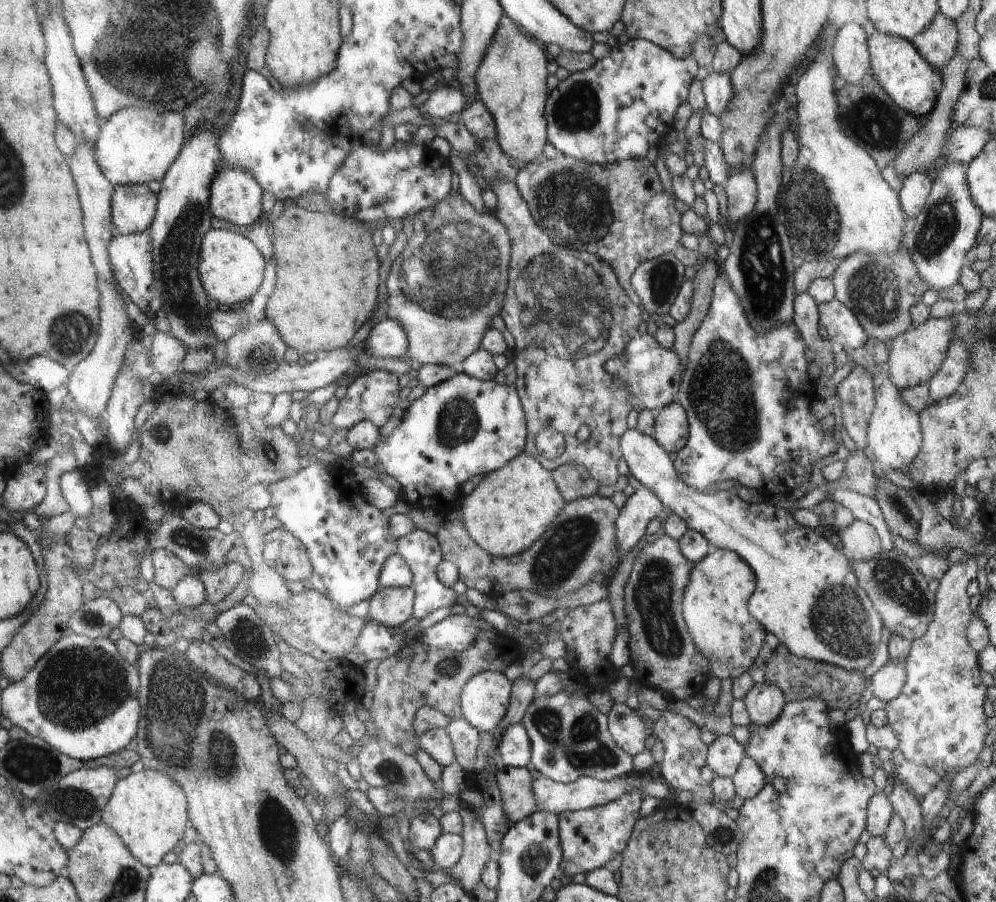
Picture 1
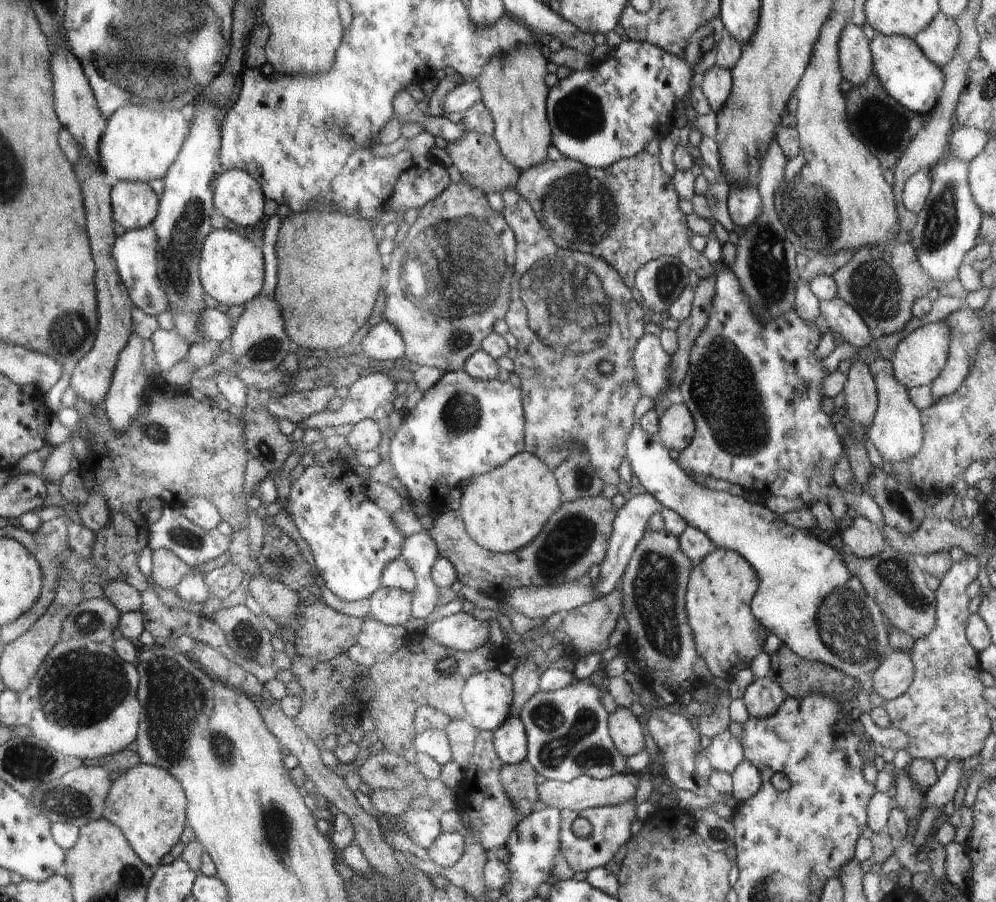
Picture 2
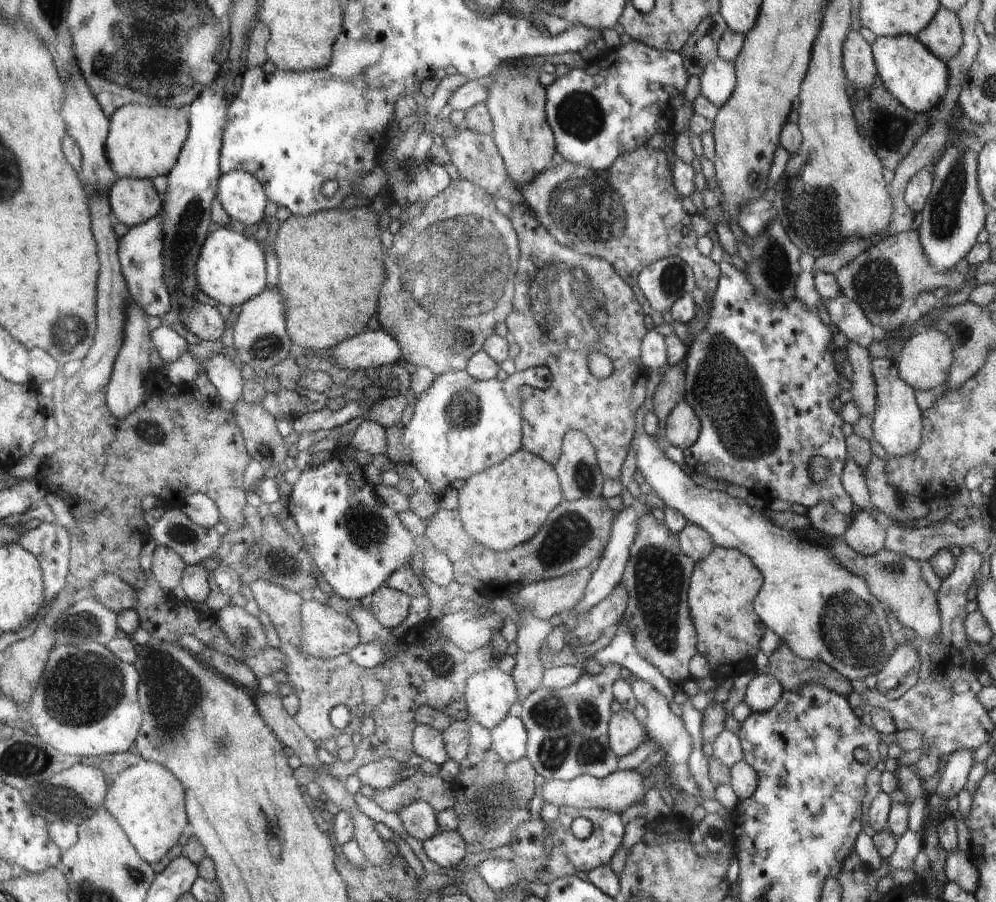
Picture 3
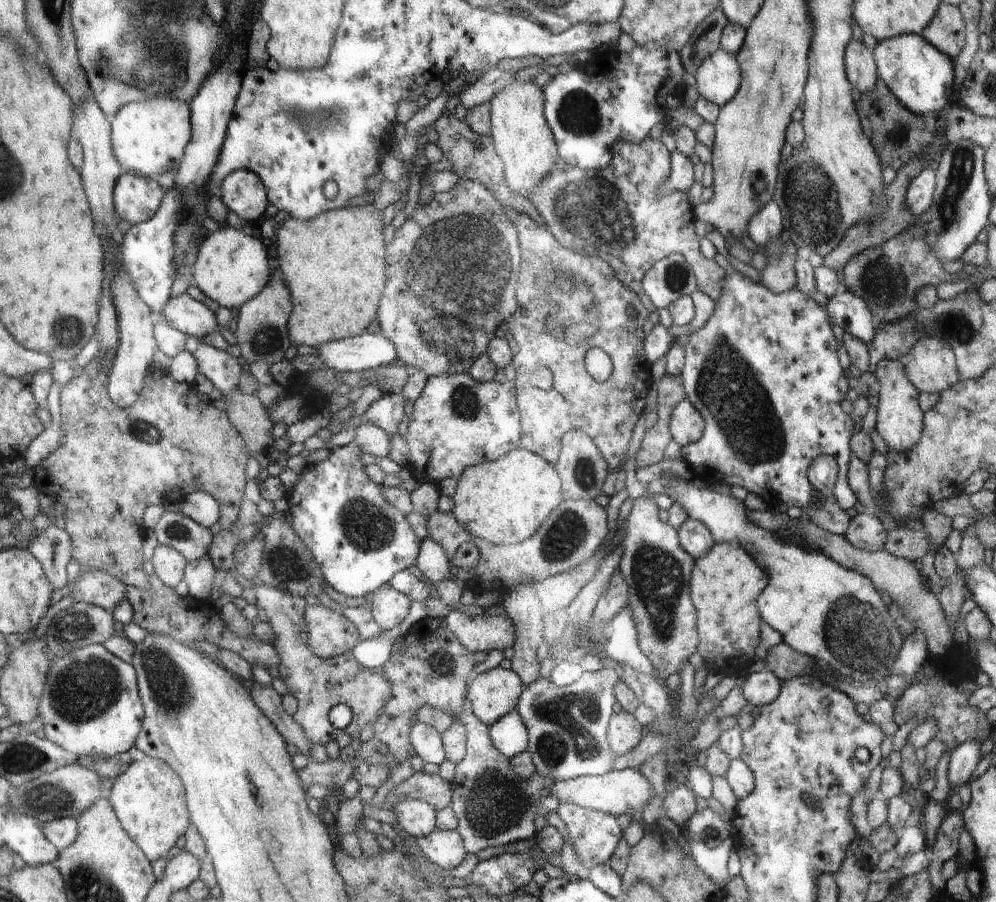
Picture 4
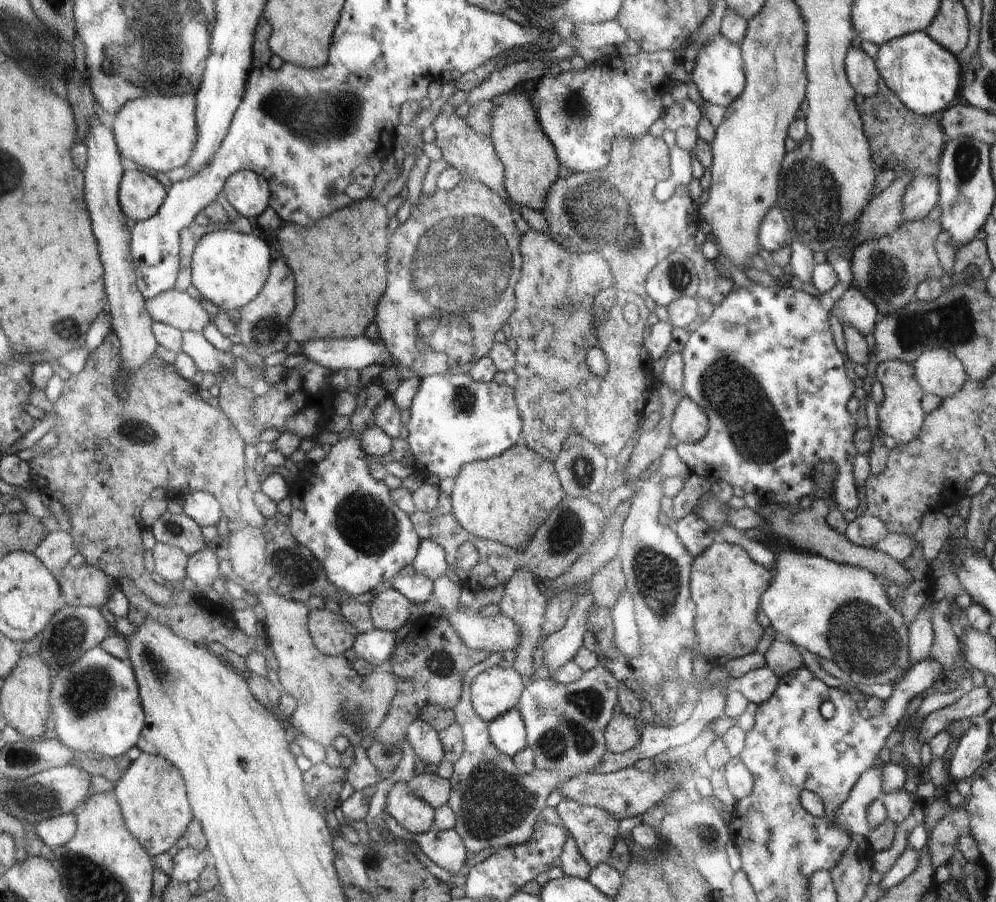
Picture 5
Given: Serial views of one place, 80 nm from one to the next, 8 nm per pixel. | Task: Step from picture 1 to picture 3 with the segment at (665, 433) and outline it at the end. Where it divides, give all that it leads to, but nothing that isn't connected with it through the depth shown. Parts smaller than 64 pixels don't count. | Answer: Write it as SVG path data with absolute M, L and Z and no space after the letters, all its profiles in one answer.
M686 400L680 401L671 411L666 423L665 444L690 448L698 442L701 420Z

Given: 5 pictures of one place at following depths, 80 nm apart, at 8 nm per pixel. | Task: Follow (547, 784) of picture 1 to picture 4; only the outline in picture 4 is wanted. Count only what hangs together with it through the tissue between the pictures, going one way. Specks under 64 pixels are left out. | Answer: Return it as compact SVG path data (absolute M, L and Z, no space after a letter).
M632 767L621 771L609 770L604 775L582 775L572 780L557 781L548 790L548 795L554 794L561 802L570 802L584 808L611 813L616 819L640 812L654 796L654 790L648 784L647 777L642 776L637 768Z

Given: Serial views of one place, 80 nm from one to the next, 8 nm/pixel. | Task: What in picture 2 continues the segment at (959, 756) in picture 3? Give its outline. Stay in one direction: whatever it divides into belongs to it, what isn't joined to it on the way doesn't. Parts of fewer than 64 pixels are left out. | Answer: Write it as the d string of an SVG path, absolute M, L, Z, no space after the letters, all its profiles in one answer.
M956 759L948 760L941 777L928 790L924 790L925 806L934 806L940 809L947 802L953 800L963 777L962 762Z

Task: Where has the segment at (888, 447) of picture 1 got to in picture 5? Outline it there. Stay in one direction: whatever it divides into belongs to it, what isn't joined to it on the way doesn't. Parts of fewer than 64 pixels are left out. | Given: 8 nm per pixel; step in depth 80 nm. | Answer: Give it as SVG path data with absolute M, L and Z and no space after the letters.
M888 359L878 364L875 376L882 383L884 392L884 400L878 410L879 430L886 436L892 436L898 444L916 440L926 414L921 405L924 392L915 377L915 368L907 362Z

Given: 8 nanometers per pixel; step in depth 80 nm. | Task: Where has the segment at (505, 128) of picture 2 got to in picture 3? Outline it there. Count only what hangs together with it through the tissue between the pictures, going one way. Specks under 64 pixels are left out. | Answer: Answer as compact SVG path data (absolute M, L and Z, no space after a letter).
M526 60L507 61L494 74L495 82L489 88L487 107L493 122L493 139L503 158L503 163L512 182L523 189L541 173L552 166L554 148L553 129L546 122L547 90L540 86L540 72Z

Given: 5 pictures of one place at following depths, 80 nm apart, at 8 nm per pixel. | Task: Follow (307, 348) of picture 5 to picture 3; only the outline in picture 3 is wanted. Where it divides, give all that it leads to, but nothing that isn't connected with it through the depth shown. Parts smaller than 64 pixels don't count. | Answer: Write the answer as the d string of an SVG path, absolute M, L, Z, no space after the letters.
M382 327L376 332L368 330L364 332L364 336L354 336L352 340L346 340L331 353L332 363L339 368L350 368L353 372L402 362L399 341Z

